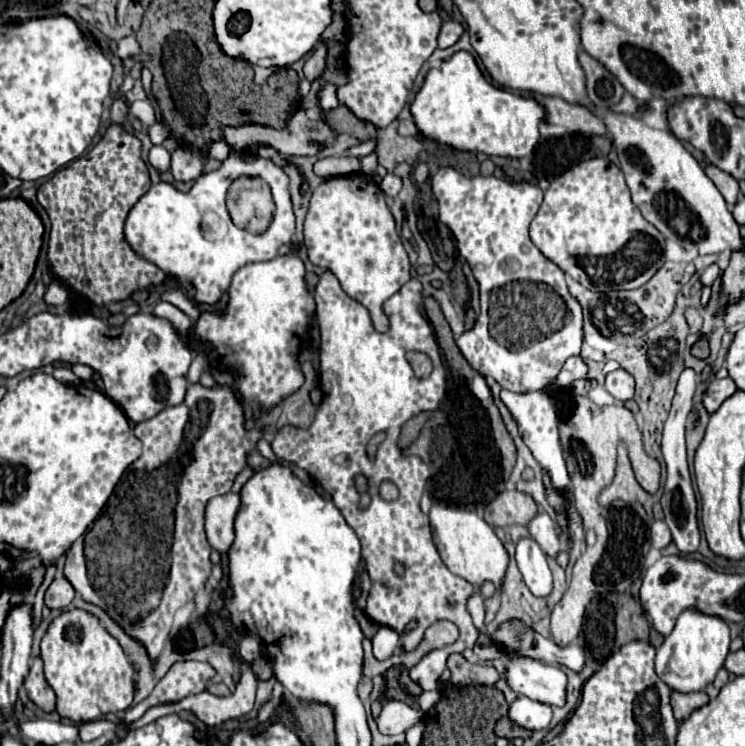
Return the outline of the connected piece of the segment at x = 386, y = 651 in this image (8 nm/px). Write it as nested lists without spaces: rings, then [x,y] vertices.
[[[380,626],[376,636],[372,638],[372,652],[374,652],[374,658],[376,660],[386,660],[390,658],[396,648],[400,644],[400,636],[392,630],[392,628],[386,628],[386,626]]]

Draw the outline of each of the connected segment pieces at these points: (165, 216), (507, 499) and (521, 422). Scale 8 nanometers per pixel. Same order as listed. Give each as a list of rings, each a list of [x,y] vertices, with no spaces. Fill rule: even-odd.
[[[232,150],[222,166],[202,174],[188,192],[176,190],[172,184],[158,182],[130,208],[124,222],[124,238],[130,248],[144,260],[156,264],[166,276],[174,276],[180,290],[200,304],[216,304],[222,292],[228,290],[232,274],[250,262],[272,260],[282,244],[288,244],[294,234],[294,212],[288,190],[286,172],[268,158],[250,152]],[[240,176],[260,176],[272,188],[276,212],[262,234],[242,234],[226,212],[226,190]]]
[[[506,490],[498,494],[492,500],[490,510],[492,512],[486,512],[486,518],[492,526],[510,526],[510,524],[528,526],[528,522],[538,512],[532,496],[522,494],[518,490]]]
[[[502,390],[500,400],[506,404],[514,422],[518,424],[518,432],[520,432],[524,444],[530,448],[530,452],[540,462],[540,466],[548,470],[554,486],[560,488],[560,490],[570,492],[572,490],[570,488],[570,478],[568,478],[568,472],[566,472],[566,466],[564,466],[564,460],[562,460],[562,446],[560,446],[560,438],[558,438],[560,414],[554,410],[552,398],[542,390],[528,392],[528,394],[516,394],[516,392],[510,392],[510,390]]]

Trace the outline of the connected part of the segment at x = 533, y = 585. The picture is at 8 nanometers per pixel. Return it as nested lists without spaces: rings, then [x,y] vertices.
[[[522,538],[516,544],[516,562],[534,596],[542,598],[552,592],[552,572],[548,568],[546,554],[532,538]]]

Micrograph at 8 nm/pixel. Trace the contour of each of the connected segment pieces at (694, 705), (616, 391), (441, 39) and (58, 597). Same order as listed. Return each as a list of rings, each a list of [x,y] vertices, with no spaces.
[[[672,692],[672,710],[676,722],[684,722],[694,710],[702,708],[708,704],[708,694],[706,692],[696,692],[696,694],[676,694]]]
[[[618,368],[610,374],[606,374],[606,390],[622,402],[630,400],[634,396],[634,378],[626,370]]]
[[[446,20],[440,26],[440,34],[438,34],[438,48],[448,48],[452,46],[460,36],[462,36],[462,26],[456,20]]]
[[[58,574],[52,584],[48,586],[46,590],[46,596],[44,596],[44,604],[50,608],[50,610],[60,610],[64,606],[68,606],[74,598],[74,588],[72,584],[62,576]]]

